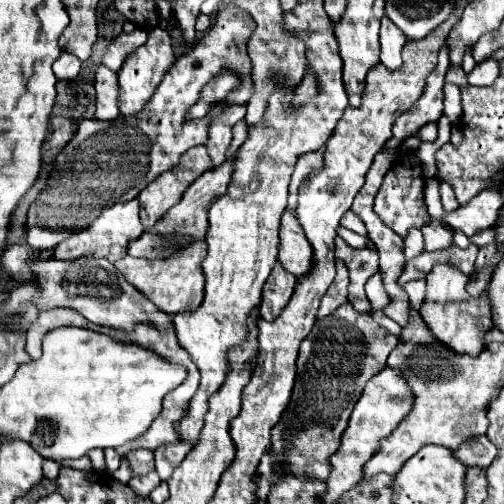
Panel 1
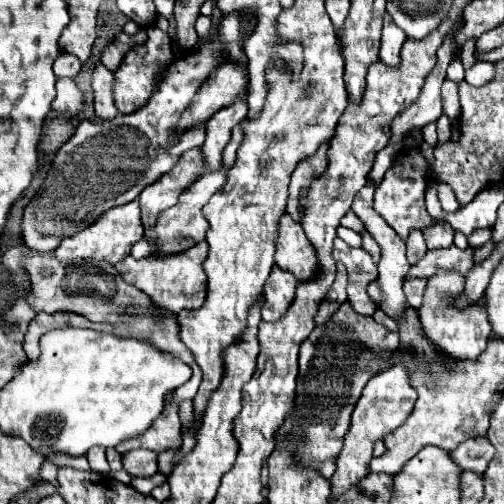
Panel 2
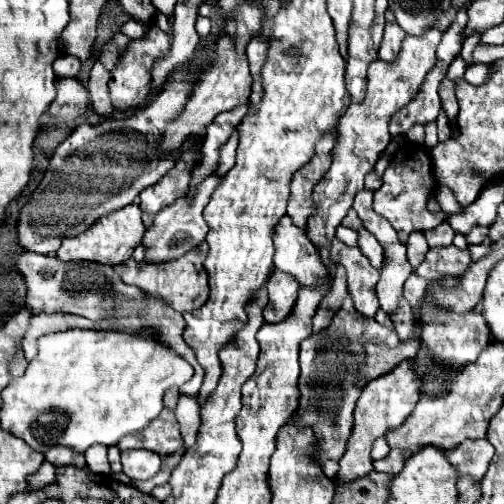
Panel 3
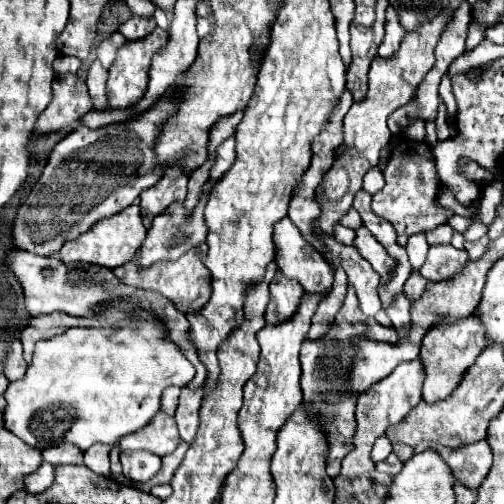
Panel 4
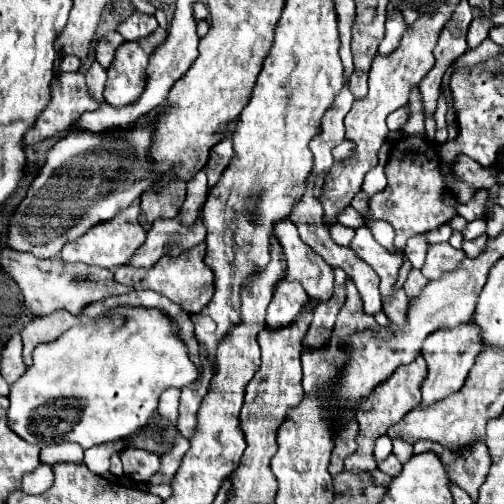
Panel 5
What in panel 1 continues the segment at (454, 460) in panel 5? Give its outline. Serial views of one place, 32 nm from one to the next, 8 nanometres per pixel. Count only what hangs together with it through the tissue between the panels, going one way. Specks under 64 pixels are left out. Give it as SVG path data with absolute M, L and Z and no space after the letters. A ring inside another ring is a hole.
M476 436L460 444L460 448L454 452L454 456L466 466L478 466L478 468L488 468L492 458L496 456L496 446L486 438L486 436Z

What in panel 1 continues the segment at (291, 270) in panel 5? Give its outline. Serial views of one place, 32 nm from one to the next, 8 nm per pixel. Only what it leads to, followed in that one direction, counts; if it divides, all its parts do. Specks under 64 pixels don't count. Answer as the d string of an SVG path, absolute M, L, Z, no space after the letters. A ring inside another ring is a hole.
M288 210L284 212L280 224L278 262L296 278L308 276L308 268L312 266L312 246L308 244L304 230L300 228L300 222Z

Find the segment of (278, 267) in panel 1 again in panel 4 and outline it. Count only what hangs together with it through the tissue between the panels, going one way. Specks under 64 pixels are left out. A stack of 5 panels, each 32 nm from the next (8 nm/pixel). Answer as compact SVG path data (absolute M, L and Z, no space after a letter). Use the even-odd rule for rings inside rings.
M278 276L278 280L270 284L269 290L270 302L266 309L266 324L282 324L284 320L290 320L296 308L300 306L304 288L300 288L296 280Z

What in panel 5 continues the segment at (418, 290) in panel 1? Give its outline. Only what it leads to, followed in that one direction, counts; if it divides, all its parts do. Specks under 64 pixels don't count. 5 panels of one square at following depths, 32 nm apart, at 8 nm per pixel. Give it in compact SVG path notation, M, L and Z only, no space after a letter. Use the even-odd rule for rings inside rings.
M412 268L412 270L408 272L406 282L404 282L404 290L406 290L406 294L412 298L412 296L416 296L416 288L422 288L422 284L426 284L426 282L428 282L428 280L424 280L424 274L422 274L420 270Z

